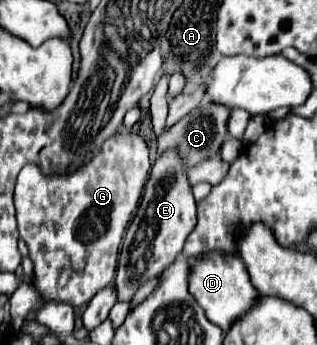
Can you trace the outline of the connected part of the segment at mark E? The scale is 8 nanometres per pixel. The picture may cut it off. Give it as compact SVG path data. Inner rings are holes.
M167 151L155 159L149 181L137 215L127 227L127 233L121 243L119 263L115 273L115 291L117 301L131 301L135 291L147 281L159 277L165 267L169 267L179 251L183 249L185 237L193 231L195 225L195 199L185 177L185 167L175 151Z

